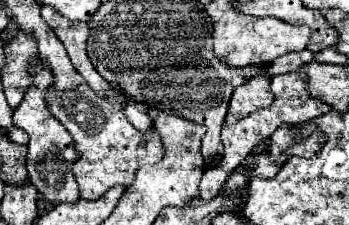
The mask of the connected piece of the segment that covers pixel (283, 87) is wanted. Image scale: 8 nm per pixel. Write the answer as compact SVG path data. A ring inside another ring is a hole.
M292 71L292 73L282 73L282 75L272 77L270 89L272 89L272 93L274 93L274 103L272 103L270 107L258 109L258 111L254 111L254 113L242 117L236 125L222 129L224 157L222 157L222 161L220 161L216 167L204 171L204 177L202 177L202 181L200 181L200 197L202 197L204 201L210 201L212 197L216 197L218 191L220 191L220 183L224 183L224 181L232 175L232 171L238 167L238 163L242 163L244 157L246 157L262 139L270 137L280 125L284 125L284 123L288 123L288 125L292 125L292 123L294 123L294 125L296 125L296 123L304 123L304 121L310 121L310 119L314 119L314 117L326 113L326 103L308 97L308 93L306 93L306 89L304 89L302 71Z

